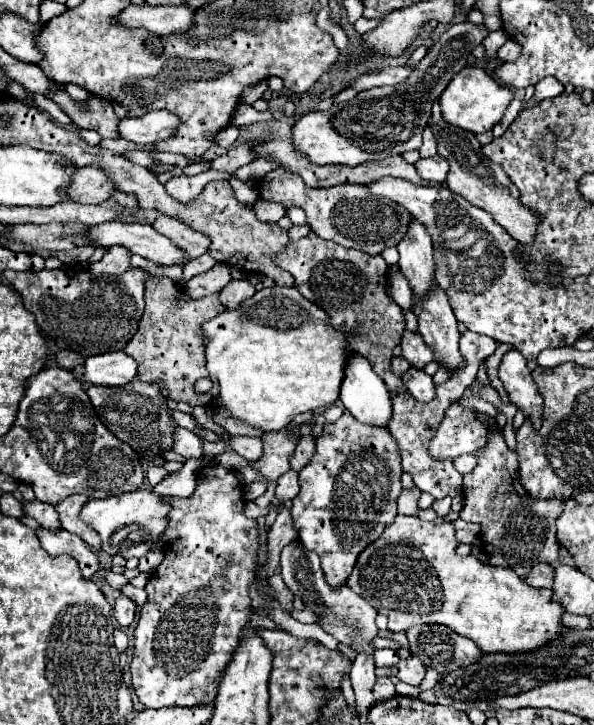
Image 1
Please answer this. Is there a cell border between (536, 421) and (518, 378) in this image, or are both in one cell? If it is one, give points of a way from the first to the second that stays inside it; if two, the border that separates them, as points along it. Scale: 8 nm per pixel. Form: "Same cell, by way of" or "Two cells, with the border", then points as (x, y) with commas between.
Same cell, by way of (531, 410)

